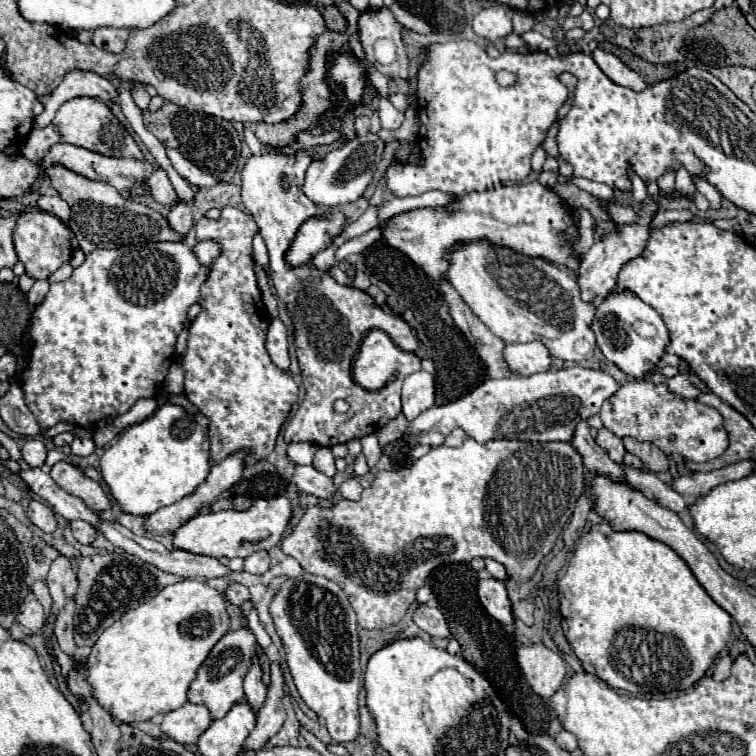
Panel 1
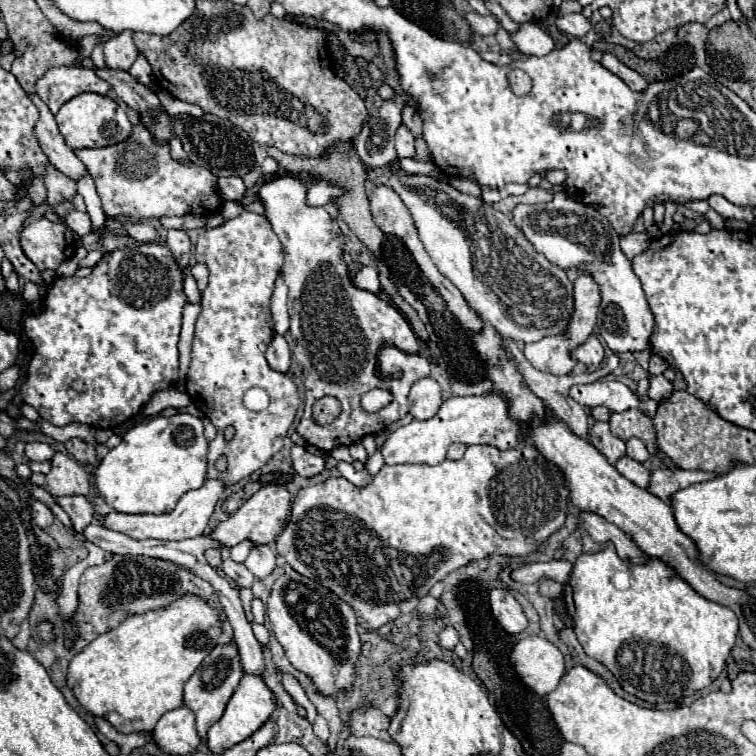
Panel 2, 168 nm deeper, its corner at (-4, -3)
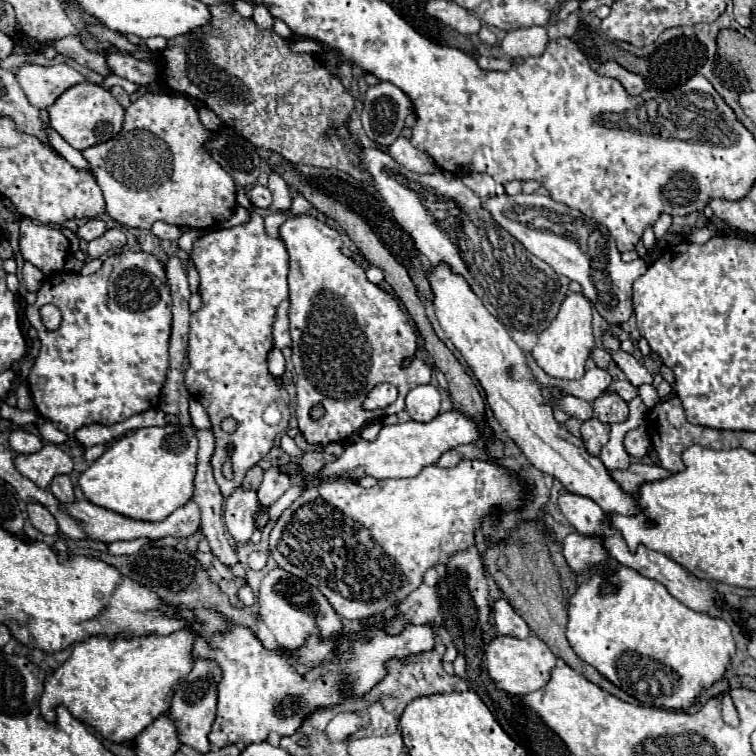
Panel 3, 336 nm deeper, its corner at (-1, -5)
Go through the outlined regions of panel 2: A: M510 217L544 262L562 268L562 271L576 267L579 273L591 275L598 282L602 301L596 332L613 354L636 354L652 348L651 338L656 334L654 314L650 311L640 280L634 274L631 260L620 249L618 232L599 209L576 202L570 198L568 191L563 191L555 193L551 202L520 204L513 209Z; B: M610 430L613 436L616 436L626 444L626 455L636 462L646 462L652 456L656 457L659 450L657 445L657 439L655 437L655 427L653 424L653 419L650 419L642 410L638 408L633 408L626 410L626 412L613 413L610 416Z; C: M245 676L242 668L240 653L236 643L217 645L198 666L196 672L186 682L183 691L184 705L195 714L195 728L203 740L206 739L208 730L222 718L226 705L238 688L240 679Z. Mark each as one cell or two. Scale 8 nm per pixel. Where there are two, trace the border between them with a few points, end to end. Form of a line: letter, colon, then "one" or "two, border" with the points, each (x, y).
A: one
B: two, border (625, 443), (631, 437), (637, 437), (645, 446), (650, 457)
C: one

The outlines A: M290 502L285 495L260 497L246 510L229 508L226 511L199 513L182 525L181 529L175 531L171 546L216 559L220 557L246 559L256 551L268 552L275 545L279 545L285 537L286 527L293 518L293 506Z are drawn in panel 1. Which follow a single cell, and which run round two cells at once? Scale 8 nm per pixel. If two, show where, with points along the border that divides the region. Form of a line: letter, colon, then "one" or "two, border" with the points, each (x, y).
A: one

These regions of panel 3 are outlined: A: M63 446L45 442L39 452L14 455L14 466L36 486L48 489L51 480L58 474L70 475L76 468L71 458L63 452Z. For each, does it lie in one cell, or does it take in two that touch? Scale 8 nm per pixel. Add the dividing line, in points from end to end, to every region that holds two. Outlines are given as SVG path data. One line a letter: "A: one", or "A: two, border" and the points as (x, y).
A: one

